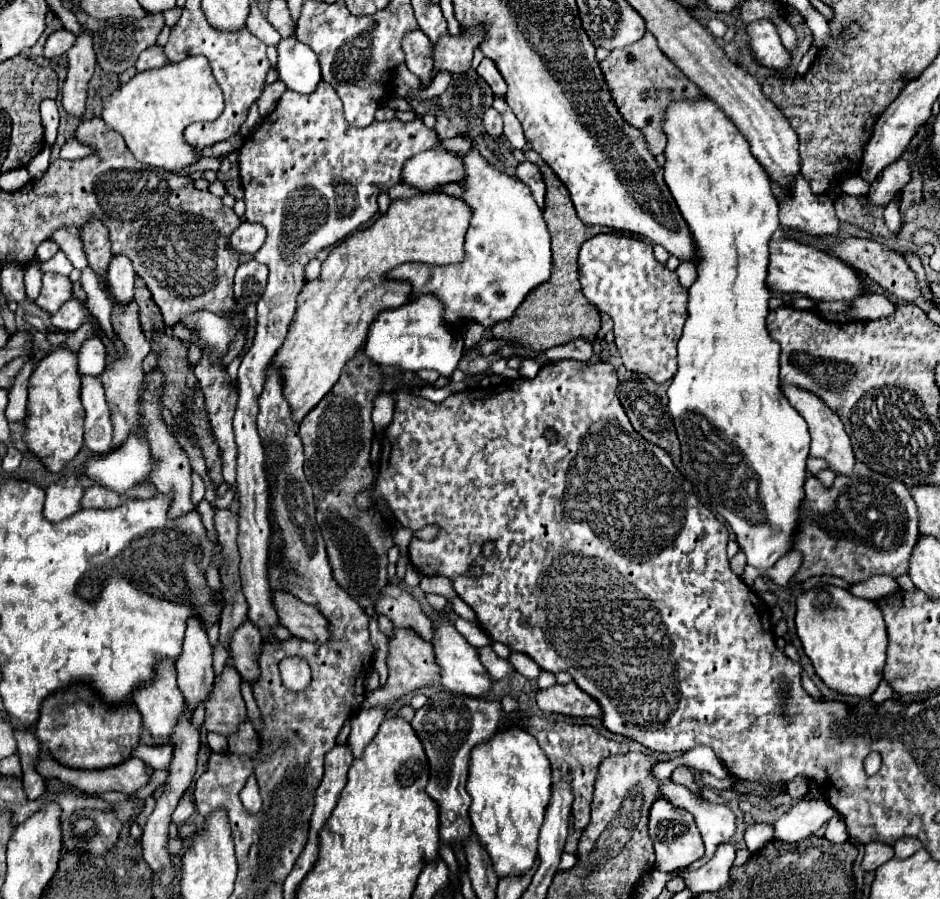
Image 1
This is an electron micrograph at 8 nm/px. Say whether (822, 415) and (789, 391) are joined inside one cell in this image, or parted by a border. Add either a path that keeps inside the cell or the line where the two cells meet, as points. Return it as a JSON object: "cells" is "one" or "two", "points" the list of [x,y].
{"cells":"one","points":[[808,402]]}

